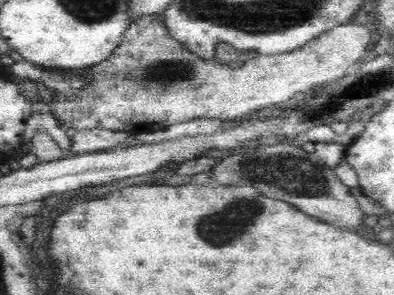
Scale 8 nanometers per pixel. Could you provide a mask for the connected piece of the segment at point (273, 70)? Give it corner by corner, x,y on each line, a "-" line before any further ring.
152,16
152,18
142,18
142,20
130,23
130,42
121,40
106,60
95,64
93,67
89,67
90,70
88,70
88,72
92,72
91,76
96,78
94,88
88,88
79,98
76,98
75,102
52,102
52,105
55,107
55,116
62,127
73,129
76,132
84,129
110,129
126,130
139,134
145,130
160,131
161,129
167,129
173,124
180,124
181,122
186,122
193,118
223,118
228,121
229,119
246,116
246,114
263,114
270,111
272,106
280,105
280,102
284,102
284,100
292,100
292,98
304,96
304,93
310,92
310,88
316,87
316,84
319,86
323,83
330,84
334,81
338,81
340,78
343,78
343,76
346,76
346,74
349,74
351,69
365,58
372,49
372,45
370,44
370,42
372,42
372,32
370,32
370,28
366,26
366,22
359,22
358,24
348,23
331,28
330,31
317,36
314,40
311,40
294,52
285,52
283,55
259,55
255,59
248,59
241,67
233,69
228,66
217,64
215,60
212,62
200,62
200,59
196,59
196,56
188,54
188,51
181,50
180,46
176,46
176,43
169,42
168,38
165,38
163,32
160,30
160,26
157,26
157,20
157,16

